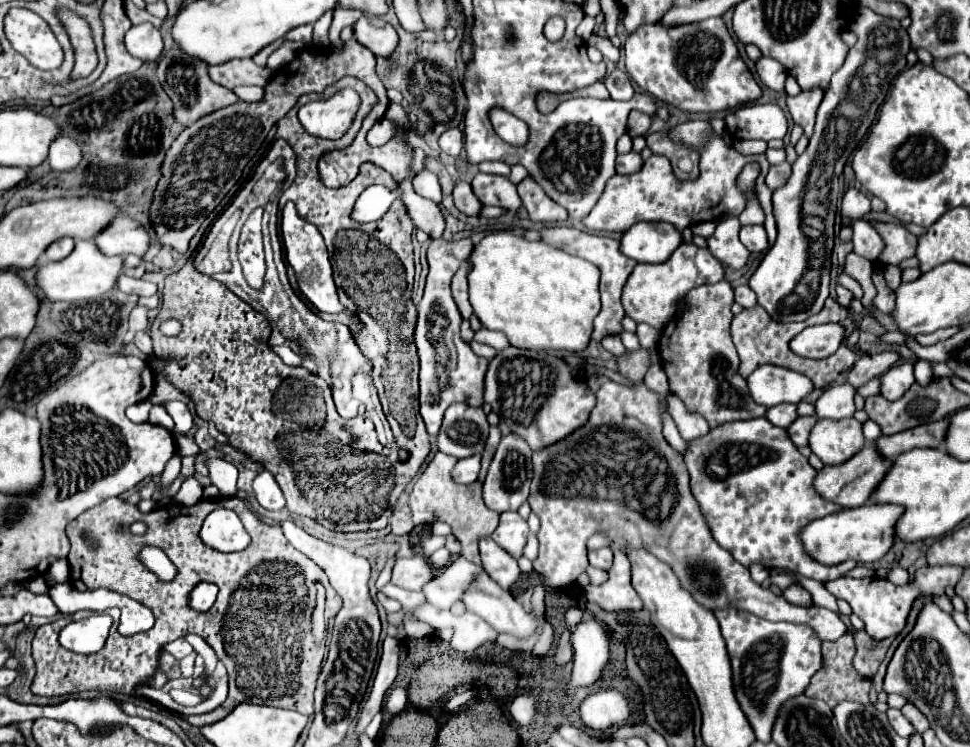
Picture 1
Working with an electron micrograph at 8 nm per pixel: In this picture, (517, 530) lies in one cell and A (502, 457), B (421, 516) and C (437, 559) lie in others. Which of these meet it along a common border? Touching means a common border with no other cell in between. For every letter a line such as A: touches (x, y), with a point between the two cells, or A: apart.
A: touches (508, 511)
B: touches (497, 526)
C: apart

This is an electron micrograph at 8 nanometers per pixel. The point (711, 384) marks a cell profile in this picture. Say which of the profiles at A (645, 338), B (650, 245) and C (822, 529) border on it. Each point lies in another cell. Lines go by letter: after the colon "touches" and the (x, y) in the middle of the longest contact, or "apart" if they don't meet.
A: touches (658, 338)
B: apart
C: apart

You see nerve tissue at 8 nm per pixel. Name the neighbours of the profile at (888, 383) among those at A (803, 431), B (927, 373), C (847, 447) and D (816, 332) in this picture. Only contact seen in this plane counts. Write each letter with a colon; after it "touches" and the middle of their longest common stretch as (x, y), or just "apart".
A: apart
B: touches (914, 373)
C: apart
D: apart

